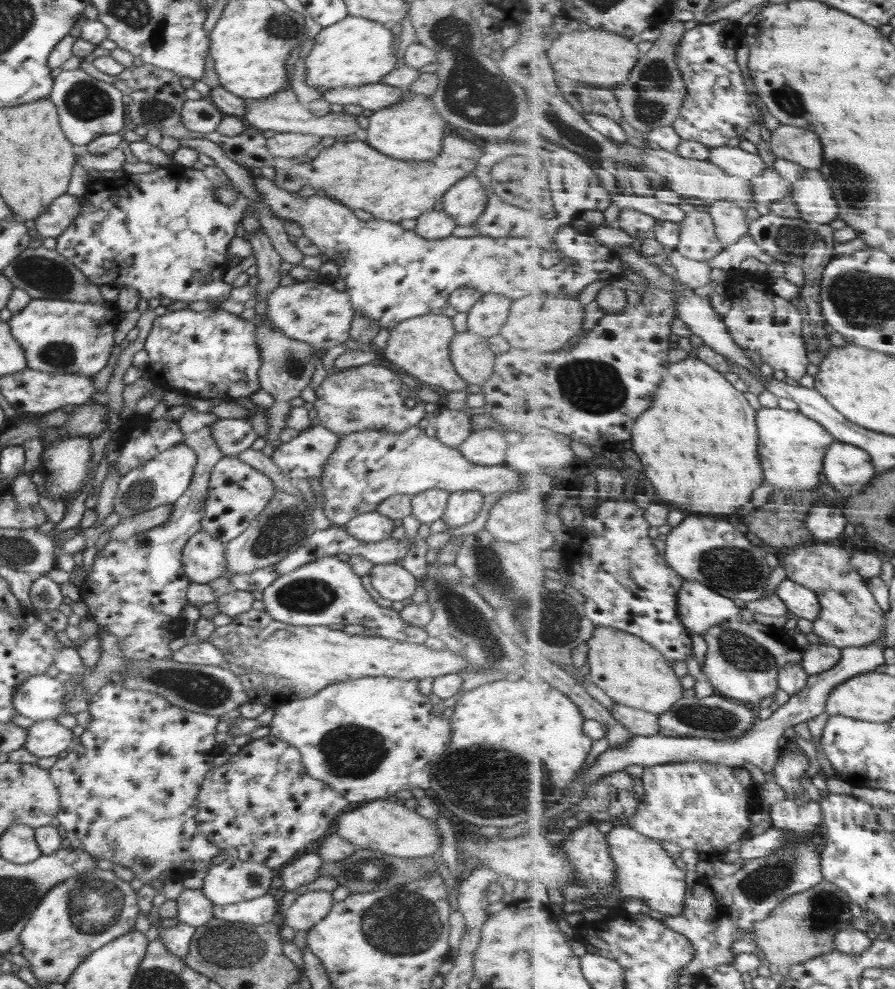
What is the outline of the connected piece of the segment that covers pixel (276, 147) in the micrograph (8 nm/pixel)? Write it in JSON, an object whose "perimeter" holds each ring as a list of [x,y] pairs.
{"perimeter":[[[276,133],[267,138],[268,152],[276,158],[297,158],[321,146],[322,138],[312,134]]]}

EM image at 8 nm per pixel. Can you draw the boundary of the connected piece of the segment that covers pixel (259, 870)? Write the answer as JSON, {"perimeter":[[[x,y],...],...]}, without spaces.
{"perimeter":[[[228,857],[221,864],[214,865],[208,870],[207,876],[203,880],[202,892],[213,904],[224,906],[238,903],[265,895],[276,874],[277,871],[260,862],[242,862],[237,858]]]}

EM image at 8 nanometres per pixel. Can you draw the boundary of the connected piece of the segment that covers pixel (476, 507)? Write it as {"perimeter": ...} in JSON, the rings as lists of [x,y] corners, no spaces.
{"perimeter":[[[475,491],[451,493],[442,520],[451,529],[472,522],[484,506],[484,495]]]}

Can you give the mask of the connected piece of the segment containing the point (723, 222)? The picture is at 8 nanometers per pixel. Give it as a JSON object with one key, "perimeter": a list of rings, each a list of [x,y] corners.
{"perimeter":[[[720,200],[709,204],[709,214],[715,219],[717,234],[726,247],[742,240],[742,236],[750,234],[751,224],[747,210],[735,201]]]}

